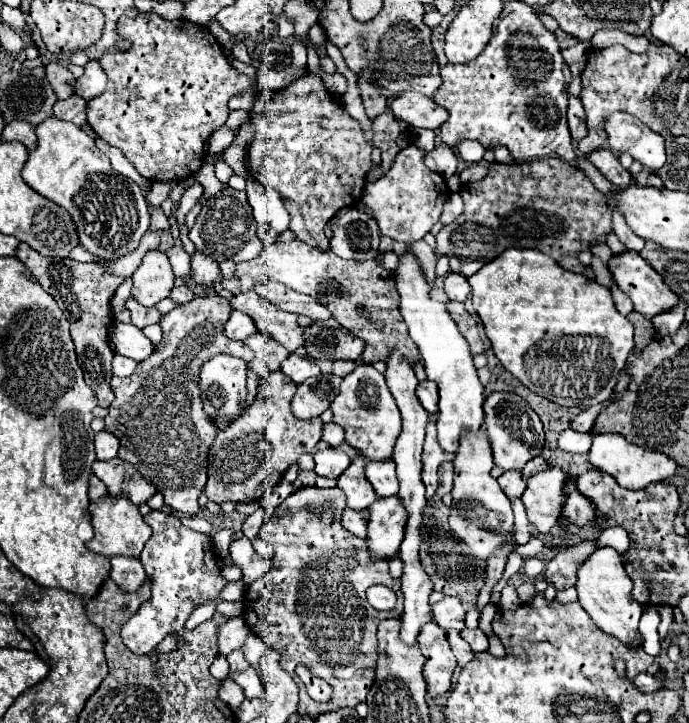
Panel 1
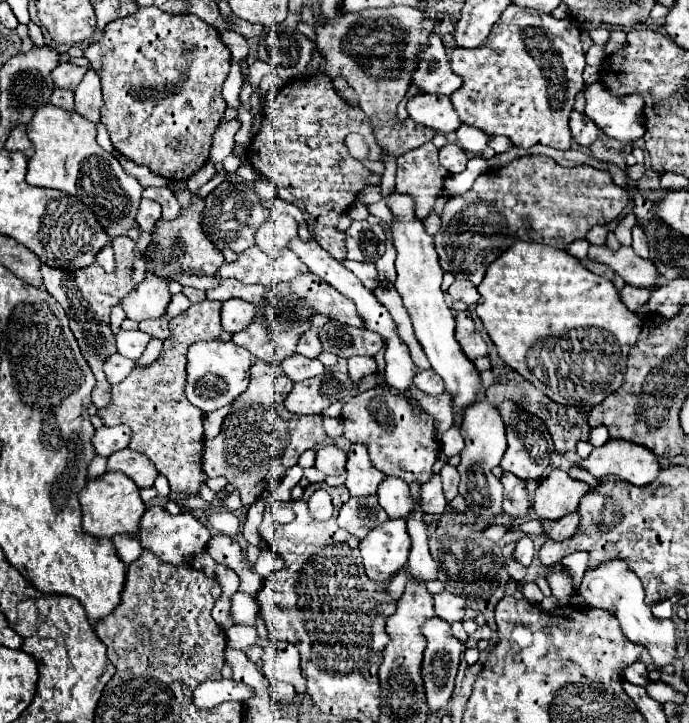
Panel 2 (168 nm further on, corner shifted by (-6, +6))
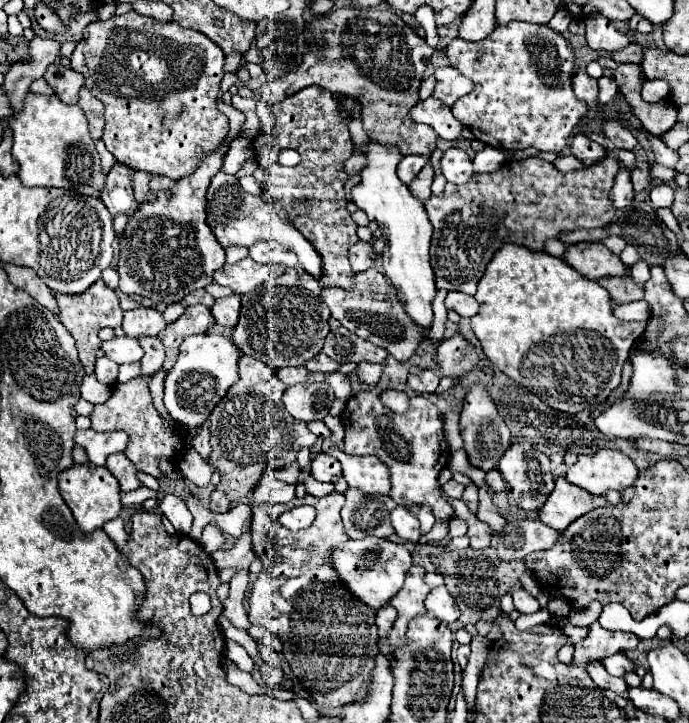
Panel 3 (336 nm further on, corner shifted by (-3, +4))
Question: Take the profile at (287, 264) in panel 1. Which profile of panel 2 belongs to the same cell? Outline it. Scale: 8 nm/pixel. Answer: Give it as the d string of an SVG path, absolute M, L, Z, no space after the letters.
M256 245L238 255L234 263L222 263L218 269L218 275L224 279L234 277L246 285L262 283L266 287L274 287L304 273L310 271L292 249L286 247L278 257L270 257L268 253L262 253L262 249L258 249Z

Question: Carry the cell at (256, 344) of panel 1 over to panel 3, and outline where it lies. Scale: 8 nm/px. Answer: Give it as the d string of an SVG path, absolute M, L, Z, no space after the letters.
M301 267L287 269L279 279L241 295L241 315L233 329L233 343L243 355L265 361L271 369L299 367L321 353L329 333L331 311L321 301L321 285Z

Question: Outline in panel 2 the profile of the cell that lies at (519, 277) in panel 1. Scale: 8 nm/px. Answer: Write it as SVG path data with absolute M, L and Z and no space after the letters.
M514 243L488 267L478 291L482 301L476 305L476 315L484 321L502 361L552 401L560 405L598 405L622 385L626 357L640 335L642 321L620 301L610 279L590 273L568 251L548 245Z

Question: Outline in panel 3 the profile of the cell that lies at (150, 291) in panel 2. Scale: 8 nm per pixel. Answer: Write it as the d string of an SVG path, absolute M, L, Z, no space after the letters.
M139 307L135 311L127 311L123 315L123 331L127 337L145 337L145 335L159 335L167 323L163 319L161 313L157 313L155 309L147 309L147 307Z

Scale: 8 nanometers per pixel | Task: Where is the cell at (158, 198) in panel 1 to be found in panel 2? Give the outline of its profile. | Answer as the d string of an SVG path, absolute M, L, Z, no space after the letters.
M142 199L142 201L140 201L136 221L138 221L138 225L140 225L140 229L144 231L146 237L150 235L150 229L152 229L154 223L160 219L160 215L162 215L162 207L160 207L160 203L150 201L150 199Z

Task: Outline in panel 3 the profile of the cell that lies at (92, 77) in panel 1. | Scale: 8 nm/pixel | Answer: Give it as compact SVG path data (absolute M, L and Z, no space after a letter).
M85 87L81 89L81 99L79 99L79 107L83 109L87 121L89 121L89 135L93 141L101 139L103 135L103 125L105 125L105 119L103 119L103 103L99 99L95 99Z

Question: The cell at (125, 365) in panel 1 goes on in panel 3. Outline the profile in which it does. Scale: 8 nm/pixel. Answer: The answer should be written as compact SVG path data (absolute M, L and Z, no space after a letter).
M101 357L101 359L95 361L97 379L103 381L103 383L115 383L115 379L117 379L117 369L119 369L119 365L113 363L113 361L107 359L107 357Z

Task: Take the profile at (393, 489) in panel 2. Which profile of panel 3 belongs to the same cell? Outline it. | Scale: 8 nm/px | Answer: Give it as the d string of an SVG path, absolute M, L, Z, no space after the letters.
M397 507L391 513L391 523L395 527L395 533L403 539L403 541L411 541L415 543L419 539L419 521L405 509L405 507Z

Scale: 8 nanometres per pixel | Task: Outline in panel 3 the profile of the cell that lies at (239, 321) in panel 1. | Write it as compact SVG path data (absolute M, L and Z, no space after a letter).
M229 295L229 297L217 299L215 305L211 307L211 311L213 311L213 317L219 325L235 327L237 319L239 319L239 307L241 307L241 297L239 295Z

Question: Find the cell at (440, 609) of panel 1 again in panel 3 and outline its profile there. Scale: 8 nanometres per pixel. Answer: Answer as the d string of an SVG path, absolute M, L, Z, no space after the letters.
M445 585L431 589L431 593L425 599L425 607L427 607L427 613L431 613L433 617L437 617L447 625L459 619L459 607Z

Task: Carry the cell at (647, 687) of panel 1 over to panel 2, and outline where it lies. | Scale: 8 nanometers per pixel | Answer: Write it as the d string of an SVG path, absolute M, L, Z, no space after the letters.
M636 661L634 665L628 665L626 671L624 671L624 679L626 679L628 683L646 687L646 685L648 685L648 671L646 671L646 665L644 665L642 661Z

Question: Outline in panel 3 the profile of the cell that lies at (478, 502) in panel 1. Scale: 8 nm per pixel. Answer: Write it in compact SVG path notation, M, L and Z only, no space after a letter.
M479 383L471 385L471 389L467 391L467 395L463 399L459 427L461 427L461 435L465 441L465 451L469 455L469 461L475 467L495 467L497 461L501 459L501 455L507 451L507 447L511 447L511 431L505 425L505 421L499 417L499 411L497 411L489 391Z

